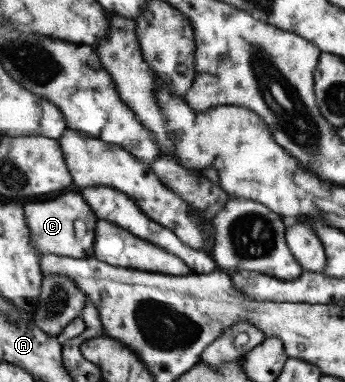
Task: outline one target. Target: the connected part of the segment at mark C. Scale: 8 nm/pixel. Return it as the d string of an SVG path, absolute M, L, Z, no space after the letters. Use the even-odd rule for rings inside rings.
M75 190L75 193L59 195L51 201L27 203L27 205L23 205L22 211L26 226L29 229L31 244L39 254L57 255L72 259L93 257L93 227L95 227L97 219L77 190ZM75 221L81 221L85 225L85 233L83 233L81 239L77 239L73 231Z

